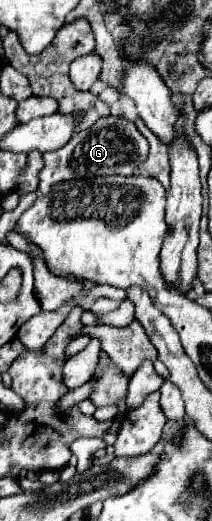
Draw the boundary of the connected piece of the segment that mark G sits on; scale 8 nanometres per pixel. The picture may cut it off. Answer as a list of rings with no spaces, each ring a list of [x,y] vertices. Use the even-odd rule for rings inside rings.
[[[109,114],[99,118],[91,128],[73,134],[63,148],[43,154],[45,168],[43,168],[43,176],[39,178],[39,192],[47,194],[51,192],[53,184],[61,180],[71,180],[71,178],[95,178],[105,174],[131,176],[135,174],[139,164],[147,160],[147,156],[149,156],[149,142],[137,130],[135,122],[123,116]]]

